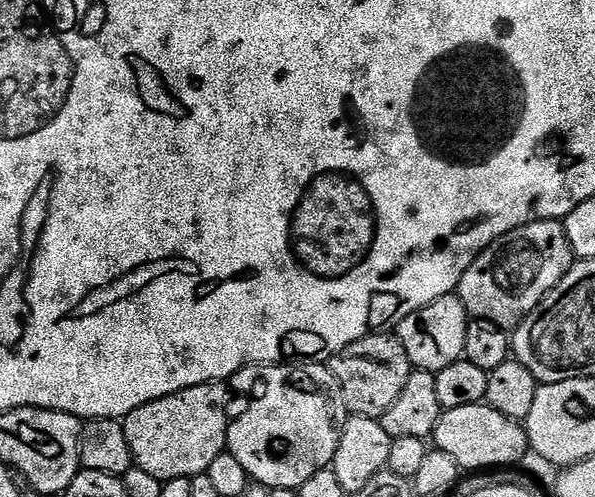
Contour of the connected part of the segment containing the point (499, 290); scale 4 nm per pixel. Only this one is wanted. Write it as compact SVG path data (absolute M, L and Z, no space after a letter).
M530 219L528 224L503 234L477 255L463 274L459 295L470 317L513 330L559 286L574 263L562 221Z

